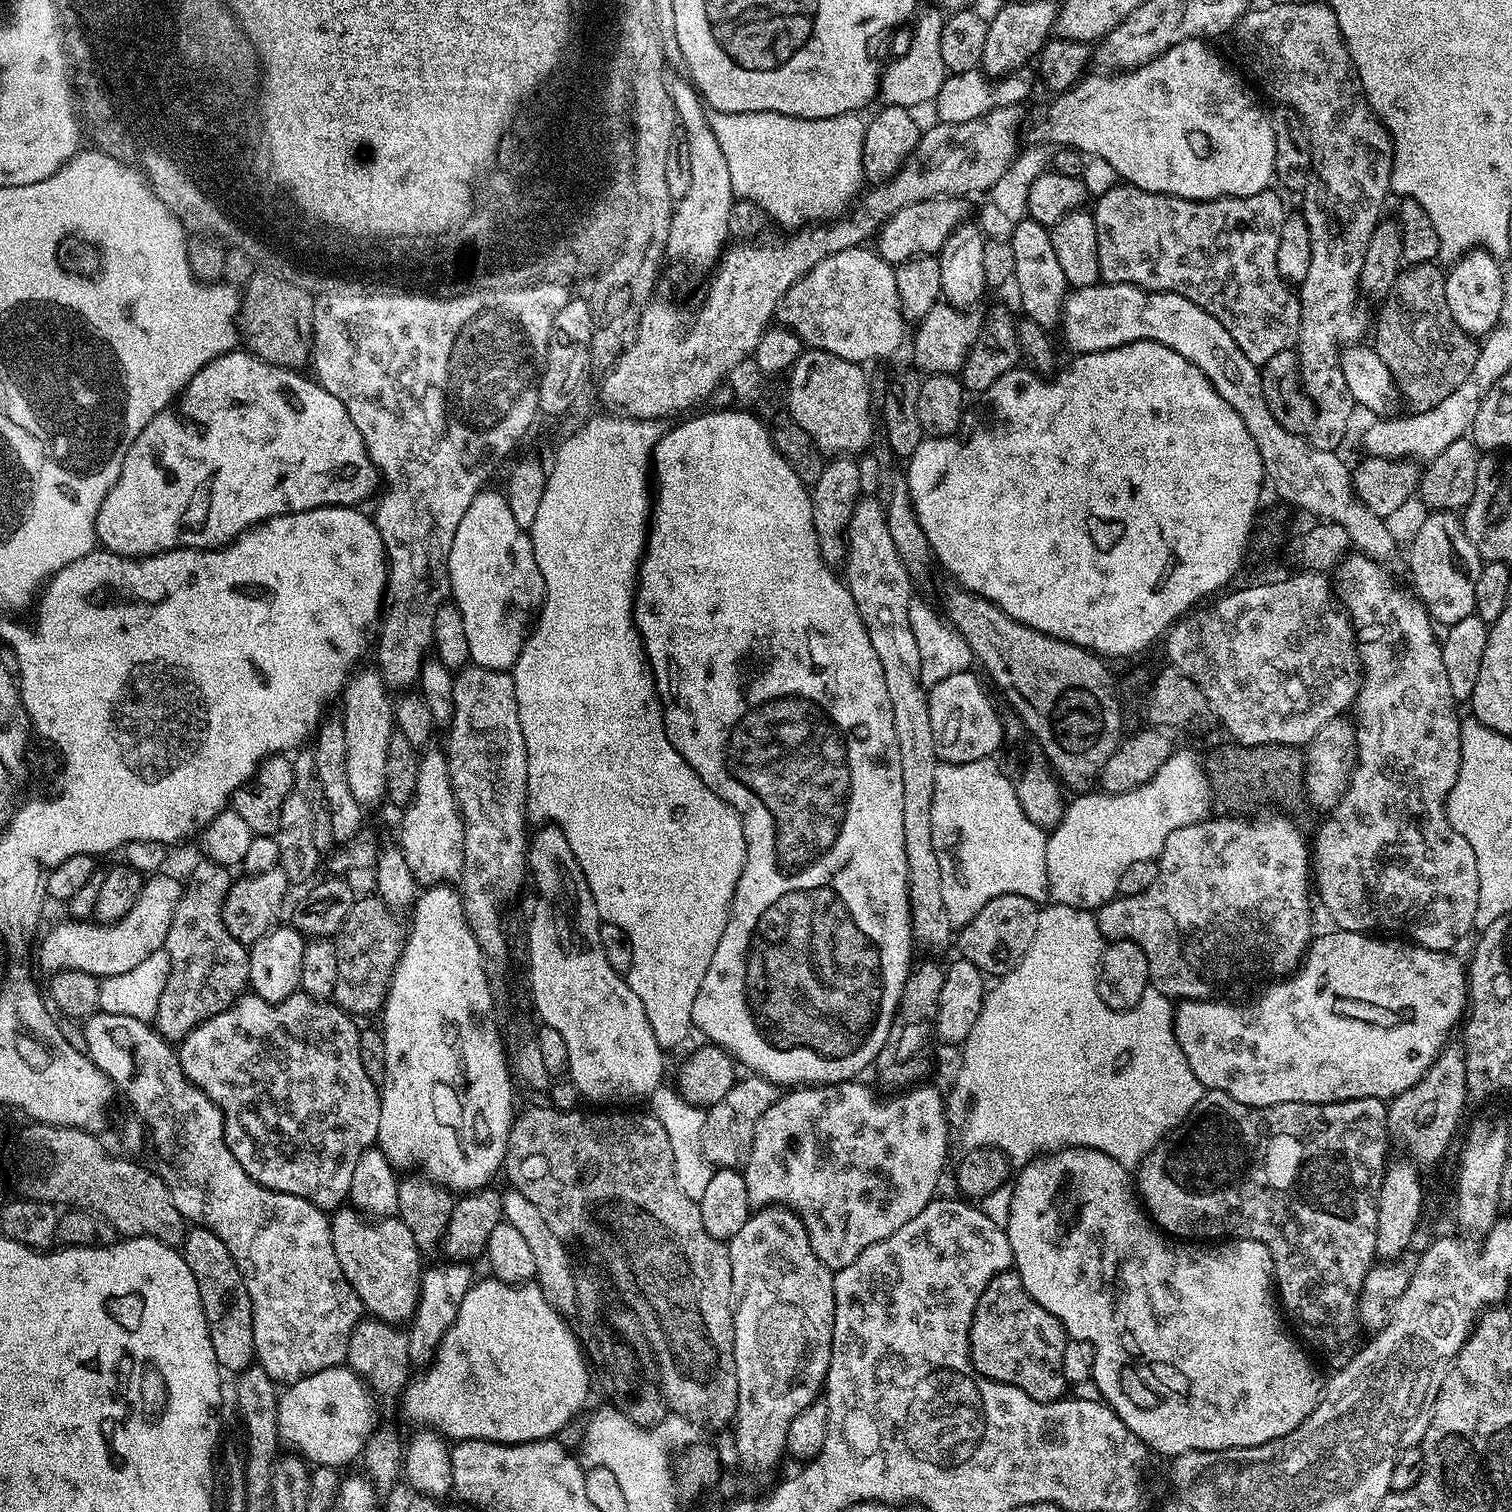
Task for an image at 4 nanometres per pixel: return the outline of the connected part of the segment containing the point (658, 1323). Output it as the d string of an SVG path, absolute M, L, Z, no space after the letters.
M551 1106L544 1108L524 1108L515 1113L512 1129L508 1135L508 1145L504 1155L503 1175L508 1175L508 1180L515 1191L521 1192L534 1206L538 1206L542 1218L550 1225L550 1230L558 1234L566 1242L572 1240L585 1240L598 1255L604 1259L616 1288L620 1291L622 1299L628 1303L630 1311L636 1315L648 1344L652 1347L652 1356L656 1359L658 1375L658 1387L663 1403L673 1413L688 1419L700 1430L706 1428L724 1428L733 1423L736 1418L738 1406L738 1378L736 1377L736 1363L734 1362L734 1297L732 1295L732 1267L730 1266L730 1254L725 1241L718 1238L710 1238L706 1234L706 1226L702 1226L702 1214L700 1205L684 1193L684 1186L675 1176L674 1150L670 1146L670 1137L666 1134L666 1127L651 1111L624 1112L628 1110L592 1110L596 1112L582 1112L575 1110L560 1112Z

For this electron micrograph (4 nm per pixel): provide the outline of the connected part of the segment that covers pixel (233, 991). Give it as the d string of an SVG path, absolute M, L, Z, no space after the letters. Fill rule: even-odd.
M207 858L201 861L201 864L193 866L188 881L183 881L178 910L174 912L174 922L170 924L170 934L163 947L170 958L170 974L166 990L162 990L162 998L158 1000L154 1028L169 1042L184 1040L202 1021L214 1014L222 1014L222 1010L239 1000L250 988L249 949L238 942L238 938L234 938L234 934L230 934L230 930L226 930L224 925L224 903L230 894L233 873L224 864Z

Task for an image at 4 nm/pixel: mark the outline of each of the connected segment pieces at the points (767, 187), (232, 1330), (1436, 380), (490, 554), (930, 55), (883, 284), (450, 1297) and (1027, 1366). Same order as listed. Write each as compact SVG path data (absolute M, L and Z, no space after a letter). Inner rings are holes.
M713 111L710 119L714 138L718 138L718 146L722 146L726 166L730 169L733 197L753 200L768 215L769 221L776 223L777 220L784 230L799 230L817 222L831 222L845 215L853 201L861 195L866 184L862 166L866 120L862 117L855 112L847 112L811 120L777 112Z
M192 1226L184 1233L182 1255L186 1266L190 1266L194 1274L194 1282L198 1282L198 1294L202 1298L202 1310L206 1314L210 1342L214 1342L214 1358L218 1358L225 1373L239 1374L253 1367L256 1347L252 1303L246 1290L246 1282L242 1282L242 1274L230 1250L226 1250L218 1234L208 1228Z
M1436 262L1407 265L1397 274L1390 294L1383 297L1380 317L1374 320L1375 350L1393 376L1399 399L1408 403L1413 413L1430 410L1438 406L1442 398L1454 394L1454 390L1458 390L1466 378L1470 378L1470 370L1474 370L1474 362L1481 349L1481 345L1468 336L1466 330L1462 330L1462 326L1458 326L1450 315L1450 306L1446 306L1446 272L1439 266Z
M488 491L477 494L458 522L448 563L451 599L462 610L471 663L477 668L507 672L520 657L530 625L544 602L544 579L536 565L532 537L514 522L507 495Z
M921 5L914 14L912 24L912 43L909 51L904 56L895 59L891 64L883 69L880 79L880 90L878 93L879 101L885 107L910 108L914 104L921 104L926 101L935 101L937 94L940 93L940 88L948 78L948 71L945 62L942 61L941 52L941 34L944 29L946 16L941 7Z
M868 246L847 248L838 254L830 254L811 268L806 275L786 290L780 299L778 320L789 328L809 349L829 352L838 358L865 362L880 360L883 356L892 356L904 340L906 321L898 302L895 267L880 257L879 252Z
M443 1263L436 1264L433 1268L425 1267L420 1274L418 1306L410 1321L410 1327L407 1329L408 1345L410 1346L408 1362L412 1366L427 1366L432 1363L446 1330L450 1330L450 1326L458 1318L462 1298L466 1298L466 1294L474 1283L471 1267L468 1264Z
M1015 1270L997 1272L982 1290L978 1306L974 1310L968 1345L972 1365L986 1378L1010 1386L1018 1386L1030 1398L1047 1404L1065 1395L1064 1351L1069 1342L1062 1322L1050 1314L1022 1286Z

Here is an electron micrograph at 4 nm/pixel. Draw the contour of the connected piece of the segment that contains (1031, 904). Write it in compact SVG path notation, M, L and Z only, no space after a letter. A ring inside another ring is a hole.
M1002 894L986 902L986 906L982 906L982 910L970 918L970 922L962 925L954 940L955 947L960 947L959 955L978 966L980 972L992 978L1002 977L1016 967L1030 942L1034 942L1039 913L1037 901L1022 898L1022 894Z

